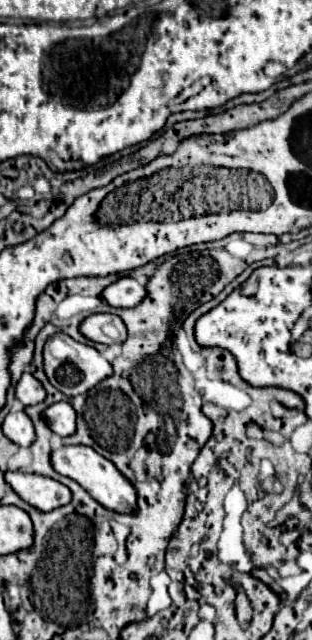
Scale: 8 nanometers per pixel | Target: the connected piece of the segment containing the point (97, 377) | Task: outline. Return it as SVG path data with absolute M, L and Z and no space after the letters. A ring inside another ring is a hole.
M63 333L51 337L45 345L45 373L51 381L53 387L57 387L61 393L65 393L67 397L75 397L81 393L87 393L89 389L93 389L95 385L99 385L103 379L113 375L113 367L111 363L91 345L83 345Z

